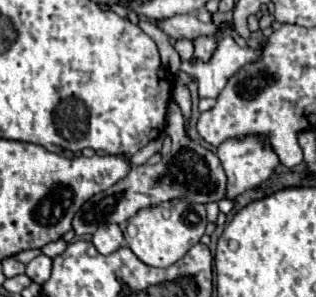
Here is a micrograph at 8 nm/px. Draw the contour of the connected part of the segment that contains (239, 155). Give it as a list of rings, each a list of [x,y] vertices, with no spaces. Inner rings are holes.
[[[231,138],[217,148],[229,180],[229,200],[265,182],[279,164],[277,154],[261,138]]]

